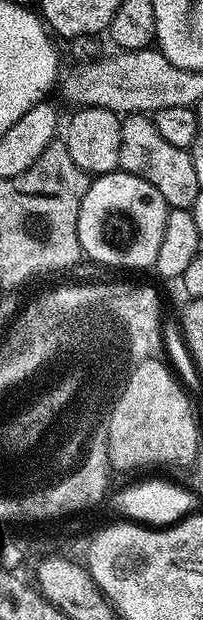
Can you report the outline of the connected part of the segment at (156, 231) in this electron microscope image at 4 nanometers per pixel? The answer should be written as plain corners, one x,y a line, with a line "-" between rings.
115,170
91,179
88,190
84,194
84,202
80,202
78,215
78,237
83,253
91,256
98,264
107,264
110,268
147,268
153,269
156,254
160,251
160,242
164,239
164,222
168,205
160,198
160,190
144,178
136,178
132,174

